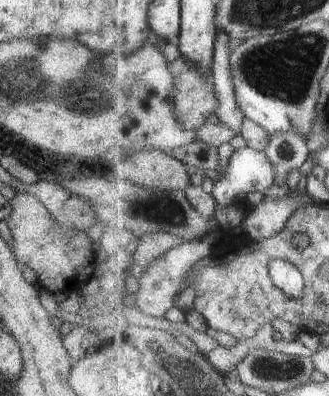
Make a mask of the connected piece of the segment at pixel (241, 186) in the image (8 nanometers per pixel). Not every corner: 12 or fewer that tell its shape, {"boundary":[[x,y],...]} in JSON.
{"boundary":[[247,144],[232,153],[212,193],[222,207],[239,192],[276,182],[267,153]]}

